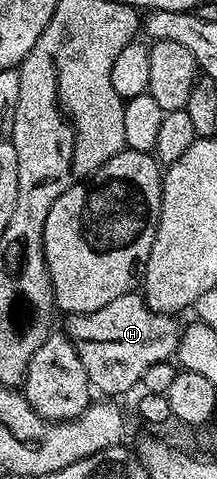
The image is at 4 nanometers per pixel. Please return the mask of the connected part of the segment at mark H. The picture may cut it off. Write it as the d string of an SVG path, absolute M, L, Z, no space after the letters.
M136 292L110 300L110 304L98 308L98 312L73 314L67 321L67 336L75 344L86 368L91 389L101 390L104 396L124 394L135 386L139 387L150 364L167 362L175 355L182 329L173 315L150 309Z

